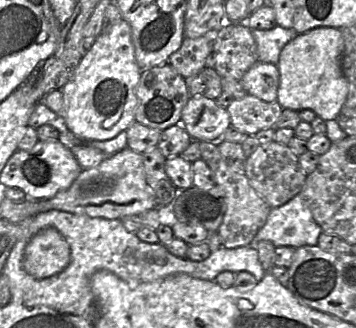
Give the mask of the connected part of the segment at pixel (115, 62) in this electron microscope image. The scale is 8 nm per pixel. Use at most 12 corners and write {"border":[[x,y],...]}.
{"border":[[129,23],[106,26],[61,88],[83,141],[135,121],[142,70]]}

